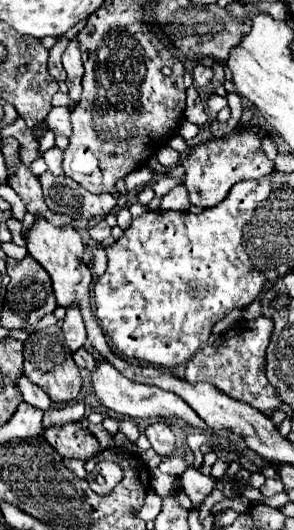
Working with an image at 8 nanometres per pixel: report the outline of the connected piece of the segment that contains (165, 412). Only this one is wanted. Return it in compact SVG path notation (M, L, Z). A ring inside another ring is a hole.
M96 357L96 369L92 371L92 385L94 385L94 393L96 393L98 401L102 405L106 405L108 409L112 409L114 413L134 417L134 419L154 419L154 417L156 419L160 419L160 417L176 419L178 417L188 425L206 429L206 423L186 405L186 401L182 397L176 397L176 393L164 391L156 385L132 381L132 379L124 377L114 365L110 365L108 361L102 361L102 357Z

